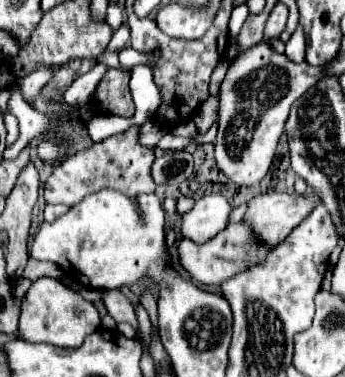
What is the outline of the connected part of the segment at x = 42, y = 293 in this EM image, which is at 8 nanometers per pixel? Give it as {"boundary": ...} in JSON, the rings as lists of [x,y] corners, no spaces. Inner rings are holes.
{"boundary":[[[37,279],[27,291],[27,297],[21,301],[19,331],[29,343],[49,343],[55,347],[77,349],[83,345],[85,337],[99,327],[99,323],[101,319],[95,305],[91,301],[85,301],[73,289],[61,285],[59,279]]]}

